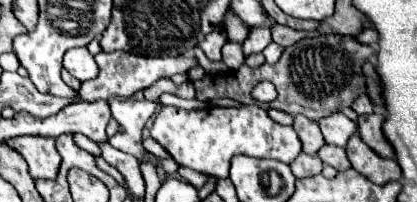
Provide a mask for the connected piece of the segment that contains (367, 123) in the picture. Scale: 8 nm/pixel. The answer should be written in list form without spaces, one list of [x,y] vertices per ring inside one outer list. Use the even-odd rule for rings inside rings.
[[[379,112],[363,114],[363,116],[359,116],[359,122],[357,122],[359,134],[365,140],[365,144],[369,144],[379,156],[395,158],[393,146],[387,142],[387,138],[383,134],[383,122],[385,122],[385,116]]]

